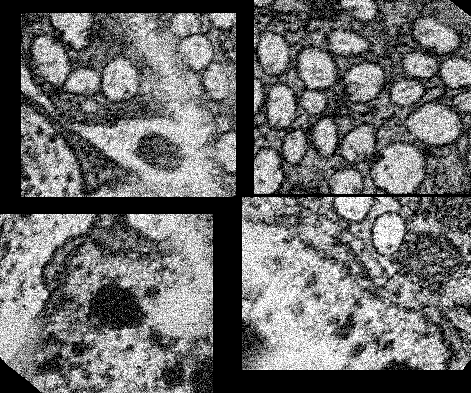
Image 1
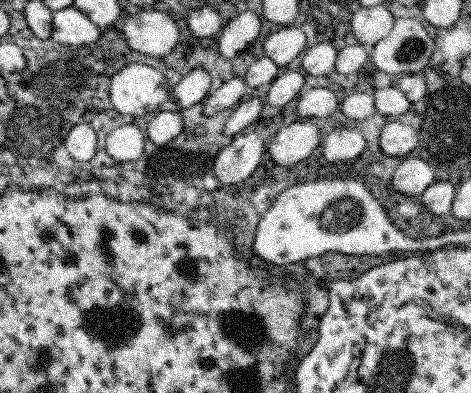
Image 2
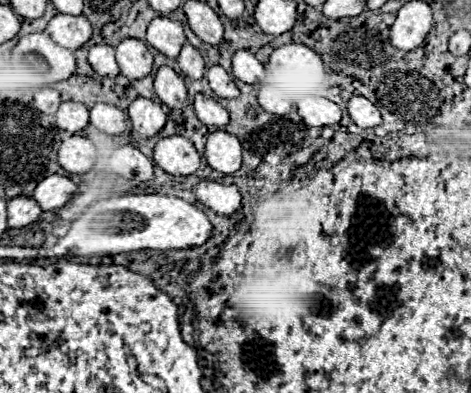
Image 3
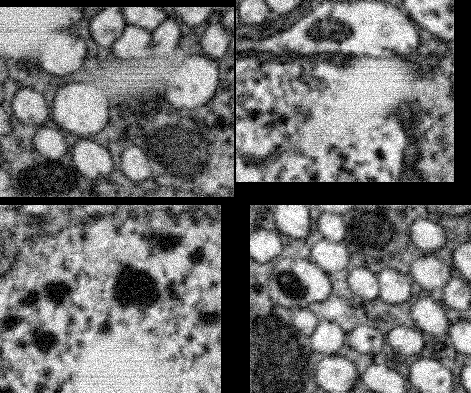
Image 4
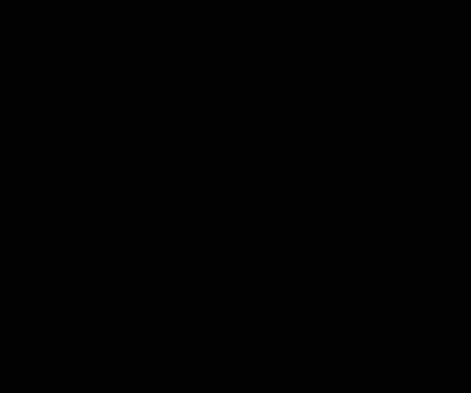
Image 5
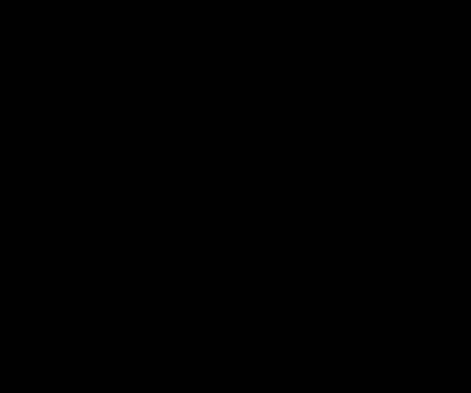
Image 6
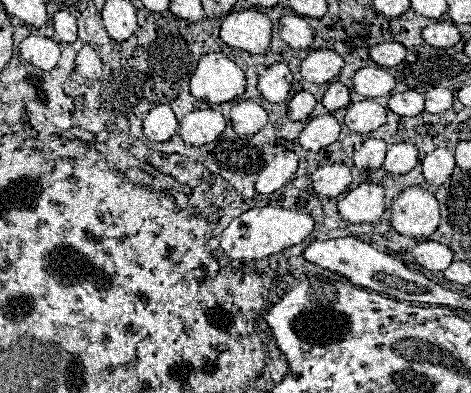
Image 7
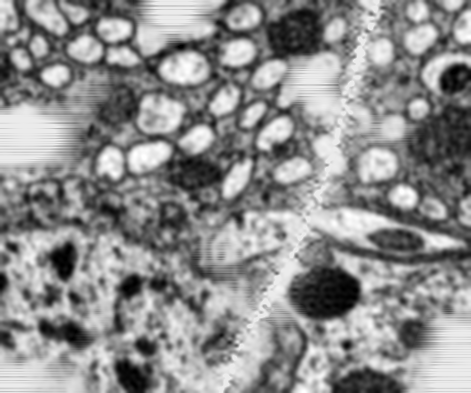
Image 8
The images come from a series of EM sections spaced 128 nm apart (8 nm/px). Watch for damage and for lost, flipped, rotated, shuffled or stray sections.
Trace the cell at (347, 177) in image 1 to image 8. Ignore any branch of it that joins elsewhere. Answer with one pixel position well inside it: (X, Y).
(197, 141)

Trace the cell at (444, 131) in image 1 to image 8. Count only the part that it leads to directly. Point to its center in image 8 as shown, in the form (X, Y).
(184, 69)

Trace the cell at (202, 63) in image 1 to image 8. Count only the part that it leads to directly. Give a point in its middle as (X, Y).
(394, 128)

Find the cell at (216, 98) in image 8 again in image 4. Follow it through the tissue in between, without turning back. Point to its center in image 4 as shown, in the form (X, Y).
(28, 108)

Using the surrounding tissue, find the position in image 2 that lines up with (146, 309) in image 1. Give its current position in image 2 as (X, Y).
(211, 314)

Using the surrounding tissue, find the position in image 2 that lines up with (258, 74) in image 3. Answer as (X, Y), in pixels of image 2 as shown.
(185, 96)

